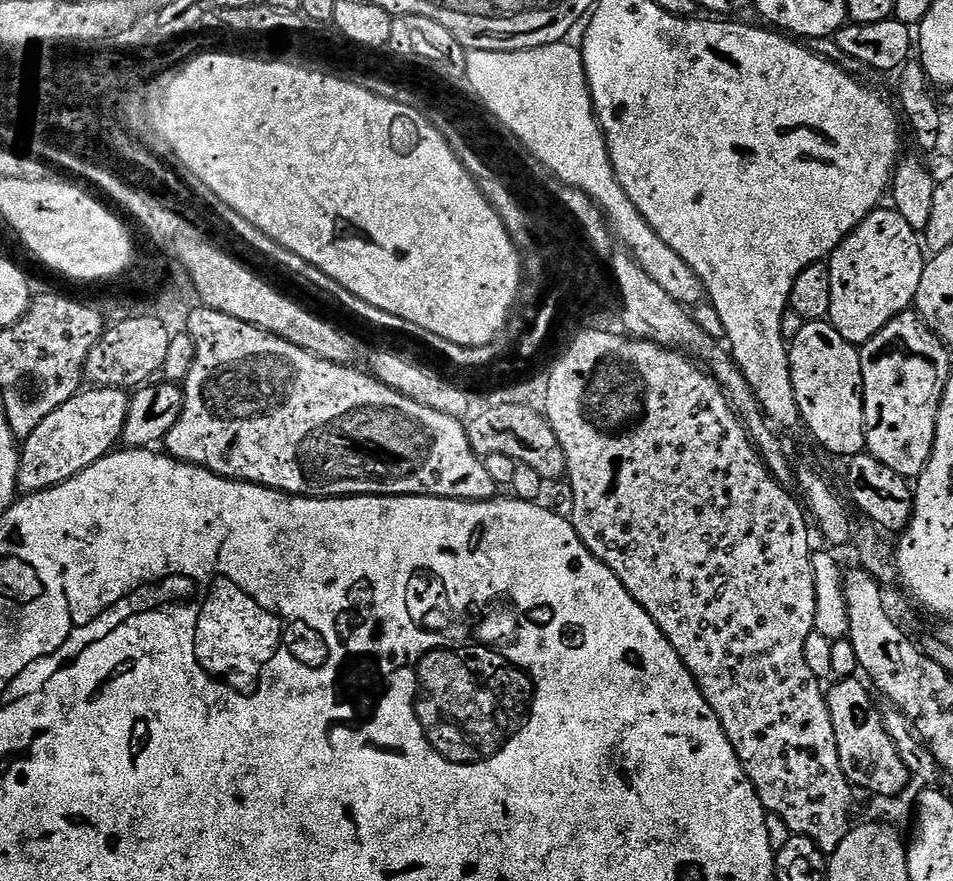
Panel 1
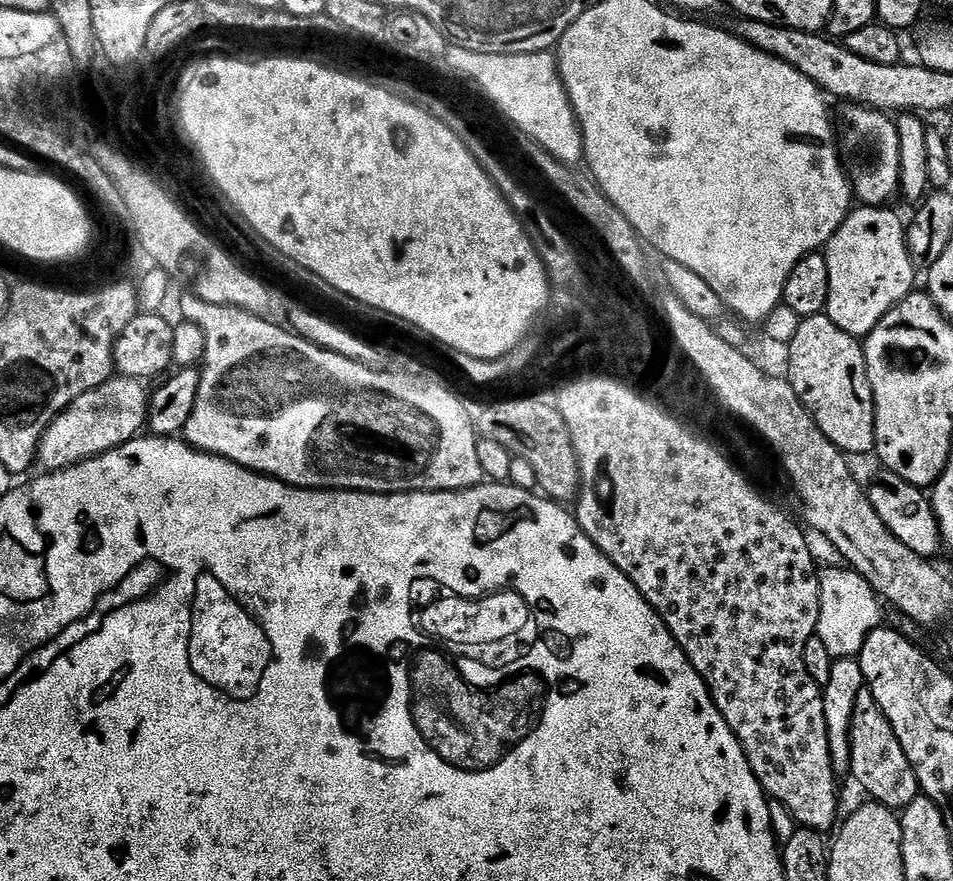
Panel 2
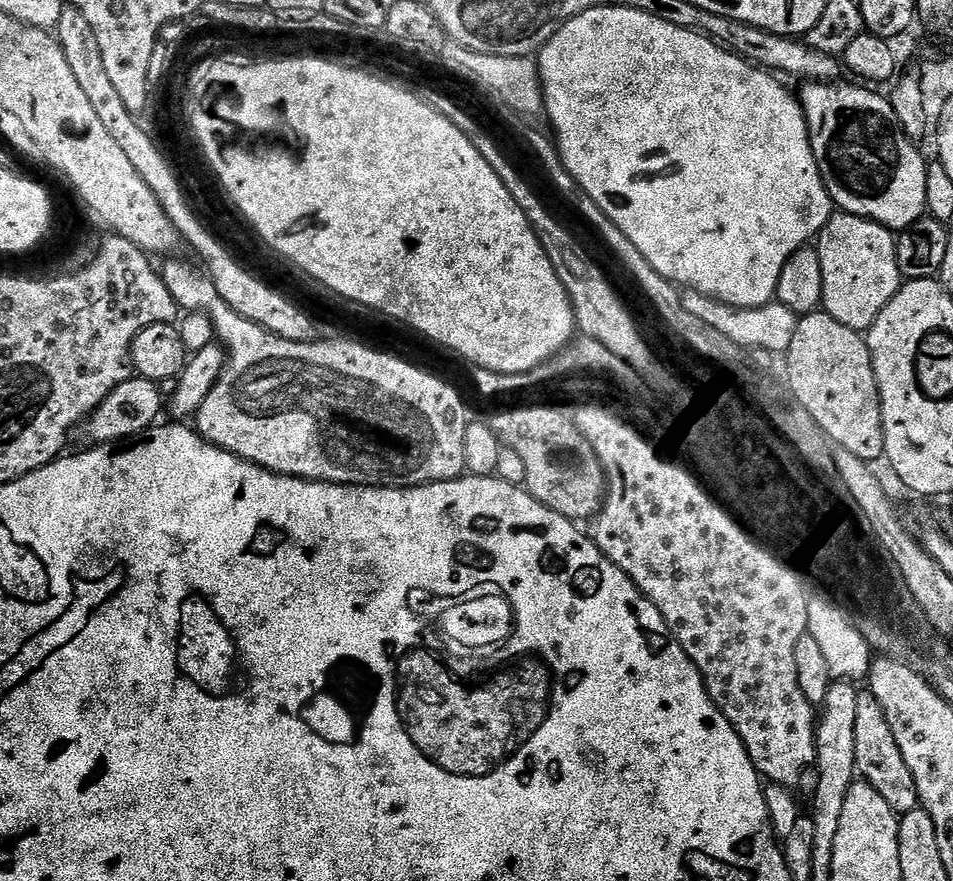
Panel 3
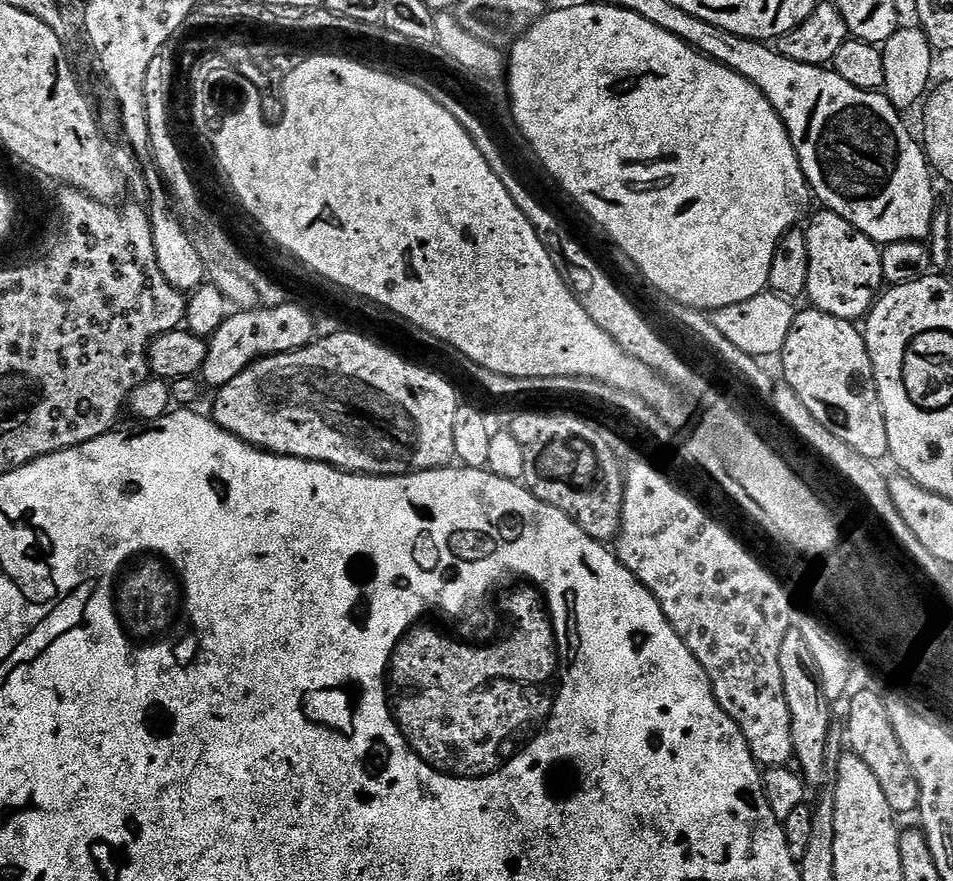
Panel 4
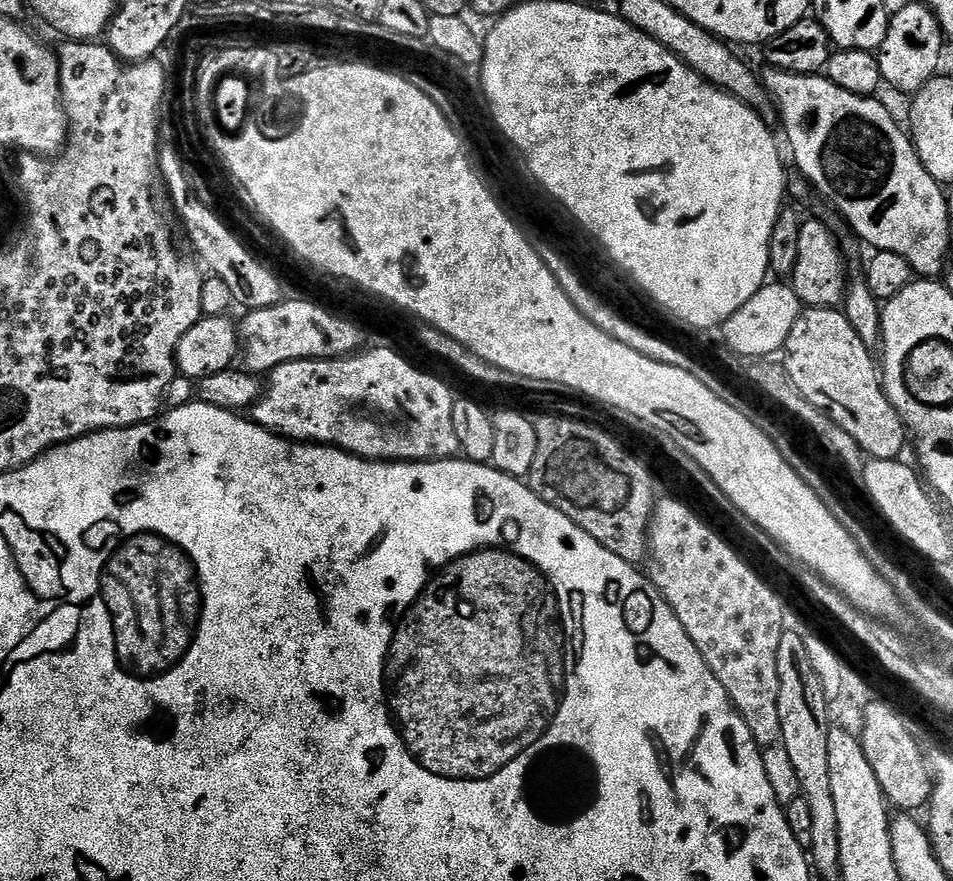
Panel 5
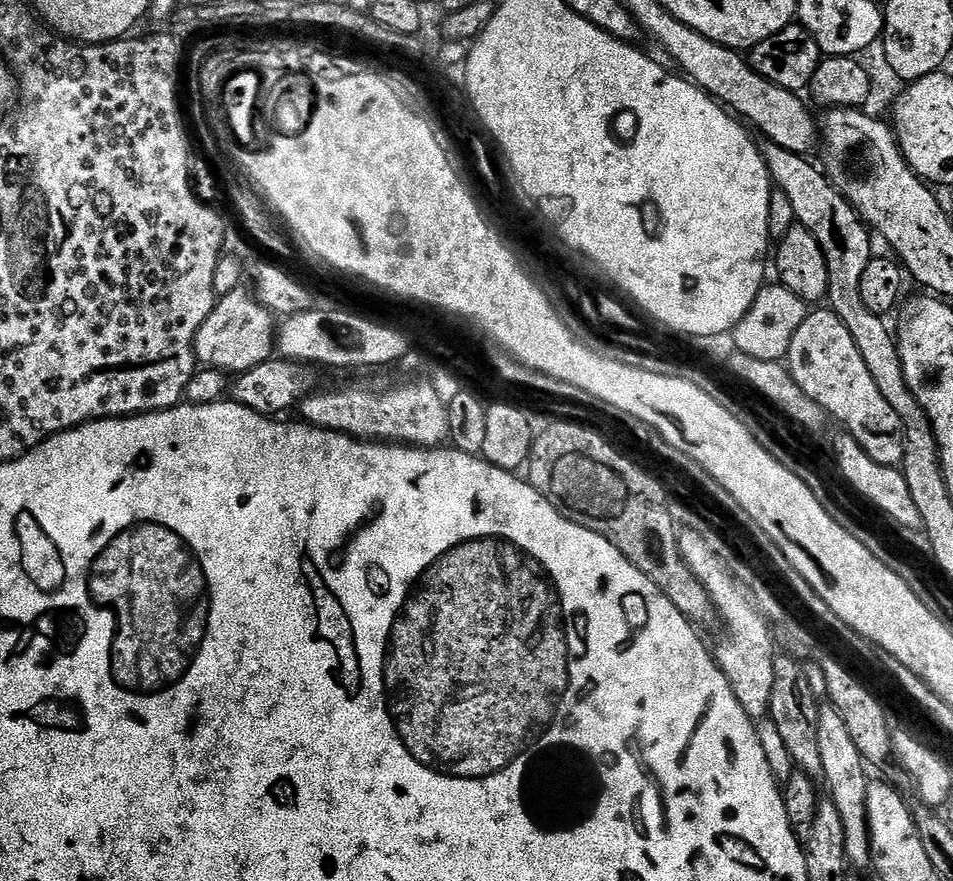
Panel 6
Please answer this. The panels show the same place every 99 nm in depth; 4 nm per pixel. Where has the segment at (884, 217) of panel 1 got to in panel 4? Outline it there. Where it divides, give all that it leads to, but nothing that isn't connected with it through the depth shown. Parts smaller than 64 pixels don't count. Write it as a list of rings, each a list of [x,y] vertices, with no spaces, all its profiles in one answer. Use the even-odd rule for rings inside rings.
[[[820,210],[820,213],[806,224],[804,237],[806,250],[810,250],[807,303],[819,312],[834,314],[834,318],[863,321],[885,287],[881,245],[866,238],[862,230],[850,226],[846,218],[827,210]]]

